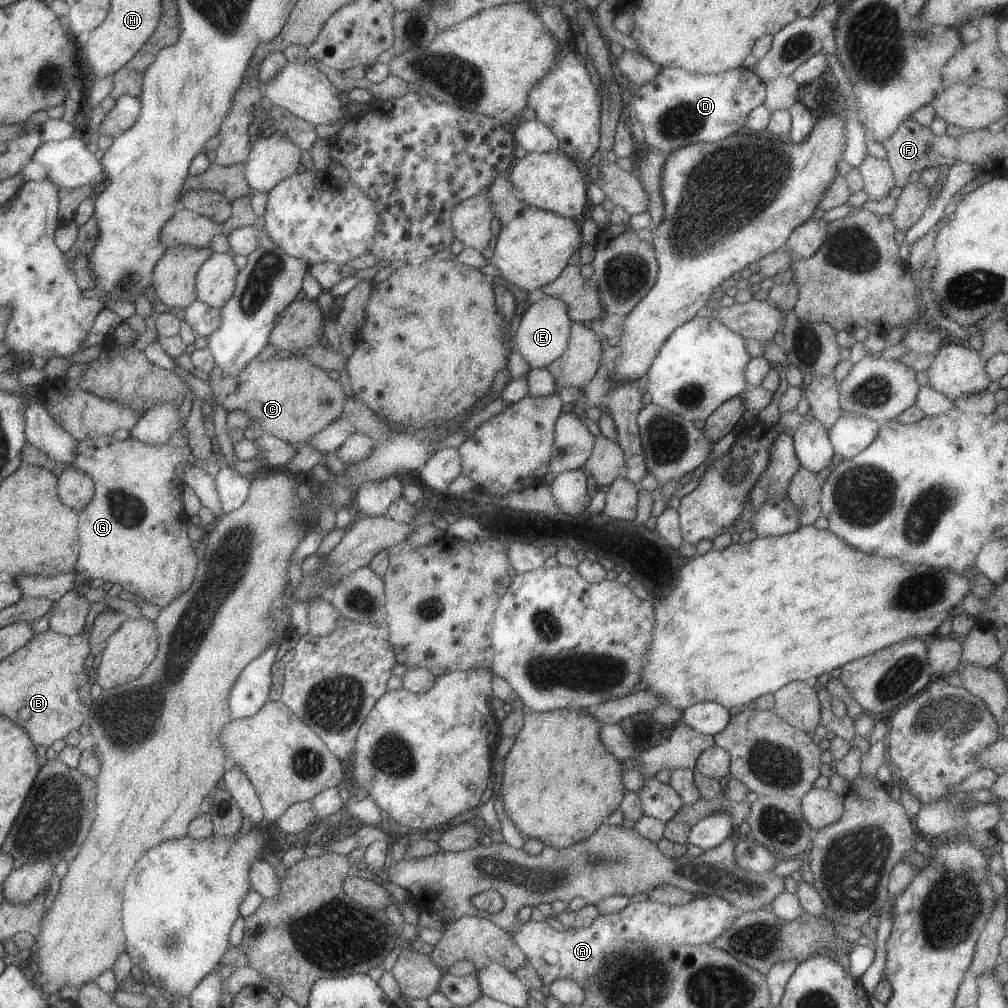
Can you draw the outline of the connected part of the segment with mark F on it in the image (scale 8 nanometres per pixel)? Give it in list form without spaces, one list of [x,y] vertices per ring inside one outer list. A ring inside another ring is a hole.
[[[907,118],[904,122],[901,122],[893,135],[880,143],[887,153],[885,160],[890,167],[895,186],[903,188],[911,174],[921,174],[923,170],[929,170],[931,166],[941,166],[941,162],[931,161],[929,157],[930,145],[933,143],[933,146],[935,146],[937,137],[927,127],[923,128],[917,122],[914,122],[912,118]]]

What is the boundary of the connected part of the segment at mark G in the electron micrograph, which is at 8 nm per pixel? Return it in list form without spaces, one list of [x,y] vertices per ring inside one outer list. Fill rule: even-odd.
[[[100,435],[76,442],[76,454],[69,466],[85,474],[94,485],[94,494],[88,506],[78,513],[79,553],[74,571],[85,581],[99,578],[119,584],[123,595],[133,595],[145,603],[163,609],[184,594],[195,579],[198,558],[185,535],[188,524],[182,504],[185,485],[177,478],[177,463],[194,462],[188,446],[177,447],[170,443],[147,445],[132,437],[119,442],[111,435]]]

